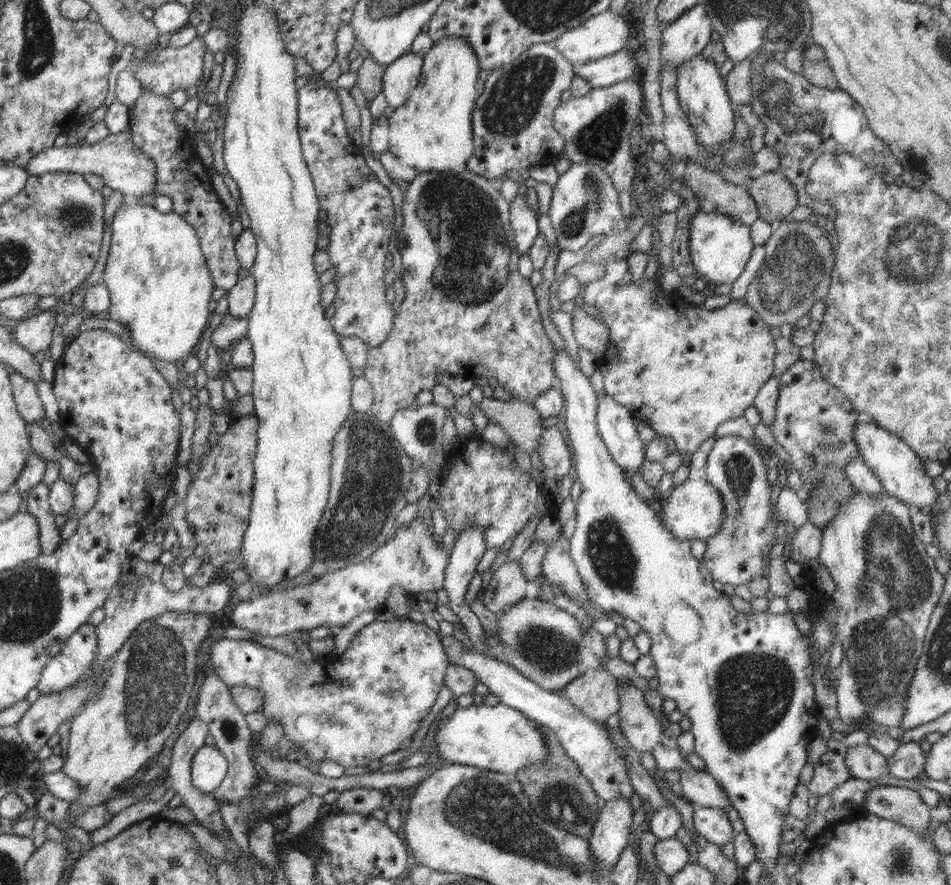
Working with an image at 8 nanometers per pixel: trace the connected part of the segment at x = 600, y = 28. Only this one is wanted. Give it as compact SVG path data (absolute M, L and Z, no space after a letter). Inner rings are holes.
M608 10L590 16L590 18L576 26L576 28L560 34L552 43L564 58L567 58L576 66L618 52L628 42L629 30L628 23L618 13L615 14Z

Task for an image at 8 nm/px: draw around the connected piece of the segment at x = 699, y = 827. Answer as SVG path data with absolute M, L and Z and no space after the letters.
M697 807L694 812L694 830L720 847L734 840L734 831L728 815L716 808Z

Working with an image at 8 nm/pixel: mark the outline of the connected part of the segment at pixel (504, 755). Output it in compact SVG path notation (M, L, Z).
M502 703L457 707L444 723L439 724L434 742L437 755L447 762L492 770L509 777L529 766L541 765L547 757L547 744L540 727L519 710Z

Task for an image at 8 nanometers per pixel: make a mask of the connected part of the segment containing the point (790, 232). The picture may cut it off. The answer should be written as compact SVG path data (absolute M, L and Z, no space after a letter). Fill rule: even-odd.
M784 221L773 231L765 248L765 263L760 267L755 279L748 286L748 292L743 300L756 311L770 328L776 328L785 324L794 326L796 322L812 310L816 301L826 298L829 292L830 279L835 264L835 250L826 238L827 232L823 227L815 223L805 221Z

